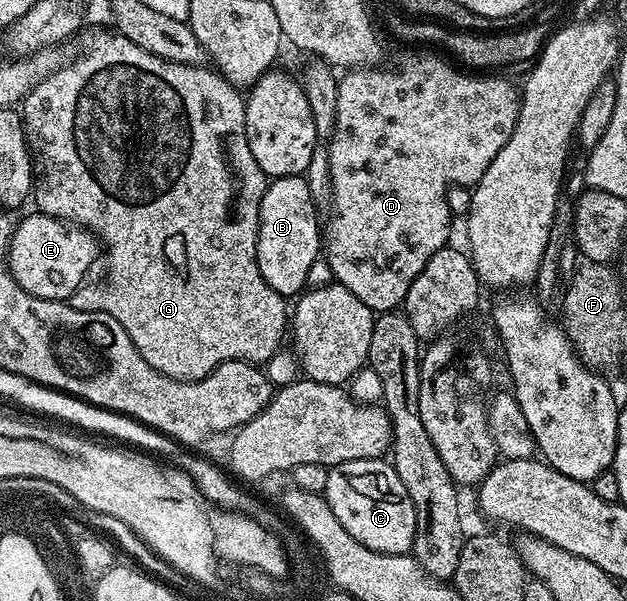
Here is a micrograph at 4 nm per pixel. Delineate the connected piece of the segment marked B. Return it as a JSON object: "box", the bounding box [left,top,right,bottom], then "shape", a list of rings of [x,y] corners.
{"box":[256,176,324,299],"shape":[[[305,176],[300,177],[275,177],[269,182],[264,191],[264,199],[260,203],[260,223],[258,224],[258,246],[256,247],[256,259],[260,267],[260,275],[264,275],[264,283],[268,283],[268,287],[272,287],[272,291],[276,291],[279,295],[287,299],[294,299],[299,296],[307,288],[306,280],[310,277],[310,272],[314,269],[314,260],[319,260],[320,254],[324,249],[324,233],[320,228],[320,217],[318,221],[318,209],[314,206],[314,193],[310,190],[310,185],[306,182]]]}

